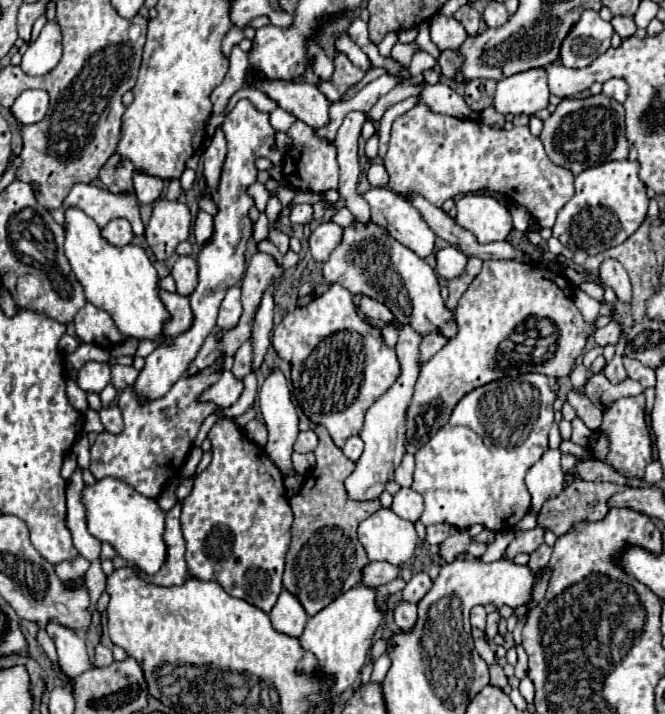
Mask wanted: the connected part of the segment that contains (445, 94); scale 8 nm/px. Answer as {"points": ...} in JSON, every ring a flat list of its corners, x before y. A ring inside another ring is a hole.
{"points":[[435,84,423,86,423,92,419,94,421,104,427,104,431,110,439,112,439,114,447,114,447,116,455,116,455,118,473,118,479,120,479,112,469,110,469,106,465,104,463,96,459,96,453,88,445,86,445,84]]}

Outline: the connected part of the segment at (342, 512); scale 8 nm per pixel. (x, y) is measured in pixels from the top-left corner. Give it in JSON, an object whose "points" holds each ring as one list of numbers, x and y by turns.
{"points":[[315,426,315,434,319,436,319,446,313,450,317,464,305,478,297,496,289,498,295,522,291,528,293,538,283,574,283,586,299,598,309,616,315,616,351,586,361,582,361,570,369,564,369,560,357,540,357,526,381,508,379,500,353,502,347,498,343,482,353,472,355,464,333,444,323,426]]}

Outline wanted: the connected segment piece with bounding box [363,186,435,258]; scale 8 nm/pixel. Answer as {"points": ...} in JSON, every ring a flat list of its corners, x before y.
{"points":[[387,186,371,188,371,190,367,190,363,194,363,198,371,206,371,220,377,222,377,226,381,226,389,236,393,236,397,242,401,242,403,246,407,246,409,250,413,250,421,258,433,254,433,250,435,250,435,234,433,234,433,230,429,230,427,222,421,218,421,214,417,212,417,208,409,200,405,200,401,194,393,192]]}

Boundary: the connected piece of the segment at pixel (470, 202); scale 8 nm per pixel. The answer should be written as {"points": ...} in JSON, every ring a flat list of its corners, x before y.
{"points":[[465,194,457,200,457,224,469,230,481,244,507,240,513,230,509,210,493,196]]}

